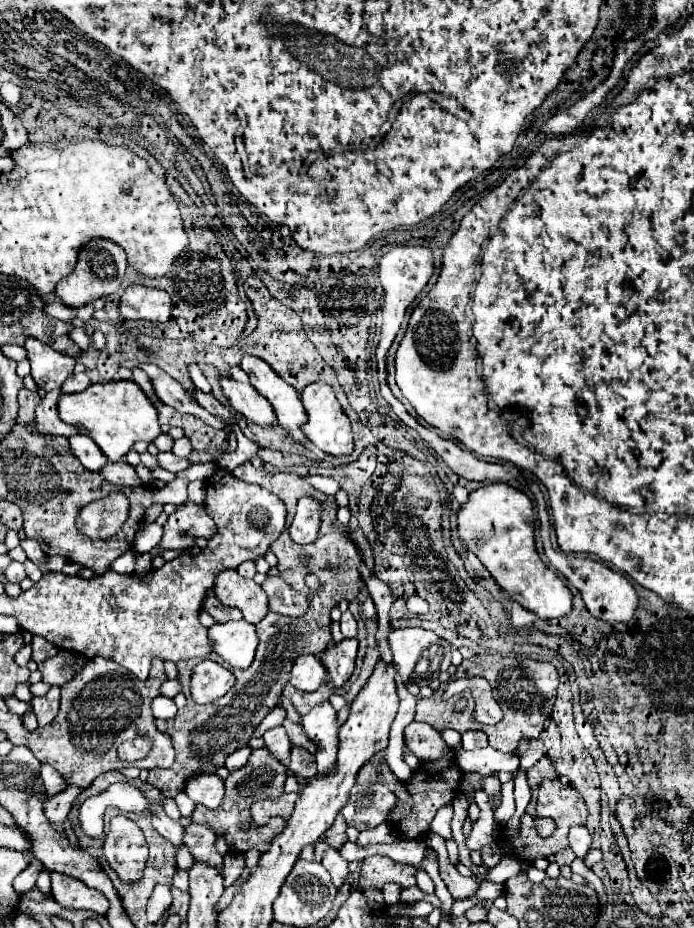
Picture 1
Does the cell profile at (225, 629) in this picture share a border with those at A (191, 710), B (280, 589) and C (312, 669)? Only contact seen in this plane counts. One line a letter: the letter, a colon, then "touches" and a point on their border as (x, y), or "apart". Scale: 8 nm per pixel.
A: touches (254, 654)
B: apart
C: apart

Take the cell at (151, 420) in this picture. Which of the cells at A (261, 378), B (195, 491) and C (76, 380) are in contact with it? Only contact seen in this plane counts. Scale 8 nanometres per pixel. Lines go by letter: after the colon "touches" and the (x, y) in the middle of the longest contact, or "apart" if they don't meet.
A: apart
B: apart
C: touches (76, 392)

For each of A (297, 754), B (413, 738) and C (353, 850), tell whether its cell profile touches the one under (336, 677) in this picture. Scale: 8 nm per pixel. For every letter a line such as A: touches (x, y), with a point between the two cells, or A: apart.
A: apart
B: apart
C: apart

